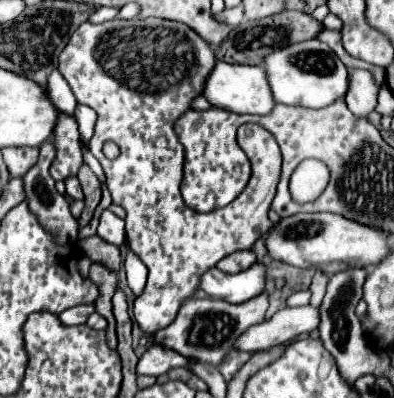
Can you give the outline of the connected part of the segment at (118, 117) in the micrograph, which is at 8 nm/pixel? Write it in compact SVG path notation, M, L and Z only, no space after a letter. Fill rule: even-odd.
M164 18L108 20L102 24L84 22L70 36L66 48L60 54L58 70L70 84L76 100L98 112L96 132L90 140L90 152L104 168L114 204L120 204L126 210L128 246L148 268L146 288L134 302L134 318L144 334L154 334L166 328L174 320L182 300L190 298L198 288L202 272L210 270L232 252L250 250L252 244L264 236L272 224L268 218L268 208L280 180L282 154L274 136L258 124L242 124L238 128L238 146L252 164L252 176L246 190L236 200L220 210L202 214L186 208L180 196L184 148L176 138L174 120L178 120L178 116L182 116L182 112L186 112L190 102L198 96L198 88L202 88L202 76L206 76L212 62L216 60L208 40L198 36L190 26ZM106 140L112 140L120 146L120 156L116 160L108 160L104 156L102 146Z

